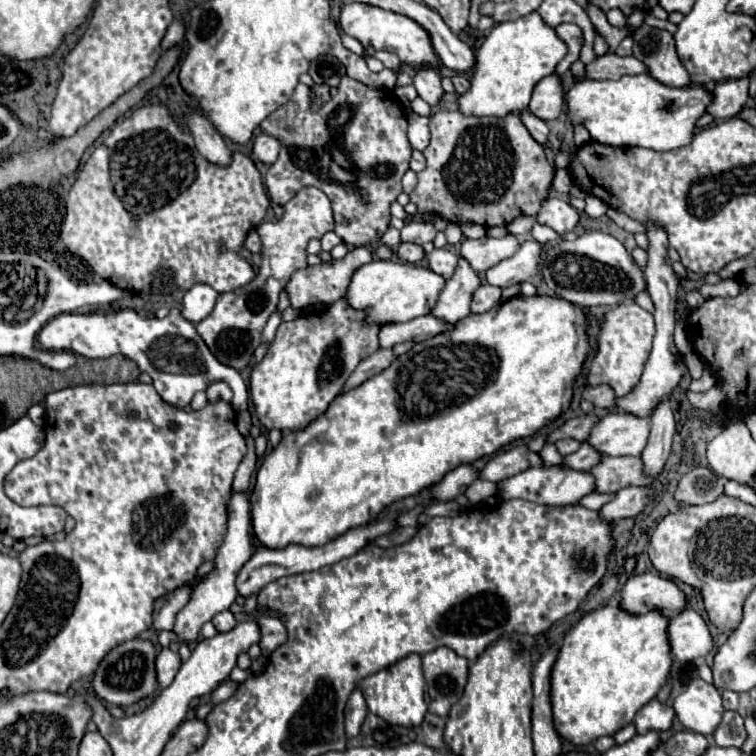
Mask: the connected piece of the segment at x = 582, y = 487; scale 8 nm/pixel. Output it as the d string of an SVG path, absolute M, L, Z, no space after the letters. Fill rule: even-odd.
M531 467L519 475L513 475L511 479L505 479L499 483L501 485L501 497L505 499L525 499L525 501L533 501L533 503L541 503L541 505L569 505L579 501L581 497L589 495L593 491L593 477L589 477L589 473L585 471L573 471L573 469L565 469L565 467Z

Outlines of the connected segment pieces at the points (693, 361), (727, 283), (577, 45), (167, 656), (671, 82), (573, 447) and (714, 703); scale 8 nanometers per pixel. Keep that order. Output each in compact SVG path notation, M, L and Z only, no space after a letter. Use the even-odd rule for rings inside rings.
M692 352L683 355L682 358L691 378L695 380L699 379L703 373L703 363L699 359L699 356L695 352Z
M725 279L725 281L717 283L717 285L703 283L703 285L697 287L697 291L699 291L705 299L709 299L709 297L735 297L735 295L739 293L739 289L741 289L739 283L735 283L733 279Z
M561 23L561 25L557 25L555 33L557 33L557 37L561 41L565 41L567 49L569 49L567 55L557 63L557 69L555 69L557 75L565 75L569 71L571 63L579 59L579 51L581 51L581 45L583 45L583 33L573 23Z
M161 649L161 653L155 659L155 669L157 669L157 685L161 689L169 687L173 677L177 675L177 669L181 667L181 659L177 653L171 649Z
M641 25L633 33L633 57L643 61L649 75L669 87L687 87L691 83L687 69L681 65L673 49L673 35L649 25Z
M563 439L563 441L557 441L557 451L565 457L565 455L571 455L571 453L575 453L579 447L581 447L581 443L579 441L575 441L575 439Z
M693 677L687 683L683 695L675 697L673 707L685 729L705 737L715 733L725 711L721 705L721 693L699 677Z

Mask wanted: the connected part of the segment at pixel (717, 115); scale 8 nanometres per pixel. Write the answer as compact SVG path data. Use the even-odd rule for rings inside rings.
M729 79L721 81L711 91L713 99L707 105L707 113L713 119L729 119L735 117L749 99L749 79Z

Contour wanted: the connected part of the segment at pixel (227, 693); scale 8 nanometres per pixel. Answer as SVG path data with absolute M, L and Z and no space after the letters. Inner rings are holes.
M231 679L223 681L223 683L211 693L211 705L219 705L221 701L229 699L229 697L235 693L235 689L237 689L237 683L233 683Z

